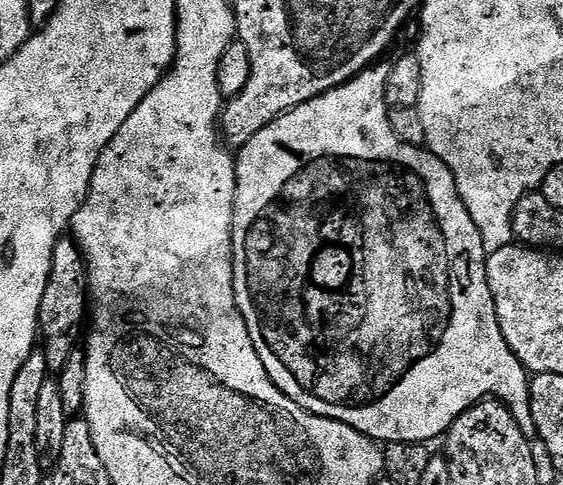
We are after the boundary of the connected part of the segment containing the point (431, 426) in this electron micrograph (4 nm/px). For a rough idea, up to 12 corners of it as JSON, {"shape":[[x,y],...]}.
{"shape":[[383,61],[235,161],[267,375],[372,441],[492,397],[483,238]]}

